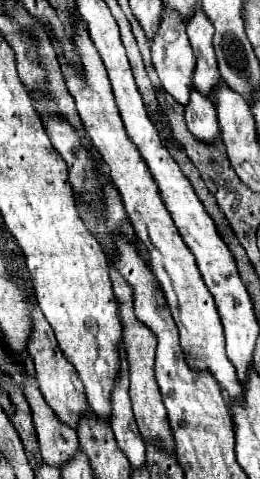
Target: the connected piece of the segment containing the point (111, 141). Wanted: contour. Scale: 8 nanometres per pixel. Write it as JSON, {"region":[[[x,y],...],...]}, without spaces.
{"region":[[[80,20],[80,38],[72,38],[72,42],[76,42],[76,46],[80,50],[80,58],[84,62],[84,78],[76,78],[76,70],[72,70],[72,66],[68,70],[62,70],[62,74],[66,78],[68,92],[76,100],[78,116],[84,124],[84,130],[88,132],[100,158],[108,166],[110,178],[122,196],[126,214],[128,214],[128,218],[132,218],[132,226],[134,226],[140,242],[144,242],[144,248],[148,250],[152,270],[156,270],[156,280],[160,282],[164,296],[166,296],[166,302],[172,310],[172,316],[176,318],[176,326],[180,330],[180,342],[184,342],[184,350],[188,350],[188,354],[192,354],[192,358],[200,358],[200,362],[204,362],[204,366],[208,366],[208,370],[212,370],[212,374],[216,374],[216,380],[220,382],[220,388],[224,390],[224,394],[228,394],[230,400],[236,400],[242,394],[242,386],[238,384],[236,370],[234,370],[234,366],[228,360],[226,350],[224,350],[222,322],[220,322],[220,316],[216,312],[214,298],[200,276],[200,270],[196,266],[196,258],[194,258],[192,250],[184,244],[170,212],[164,206],[164,200],[160,196],[156,180],[152,178],[144,158],[140,156],[140,152],[136,150],[136,146],[132,144],[132,140],[126,134],[120,110],[116,108],[110,78],[104,70],[104,64],[100,62],[98,50],[94,48],[82,20]]]}

